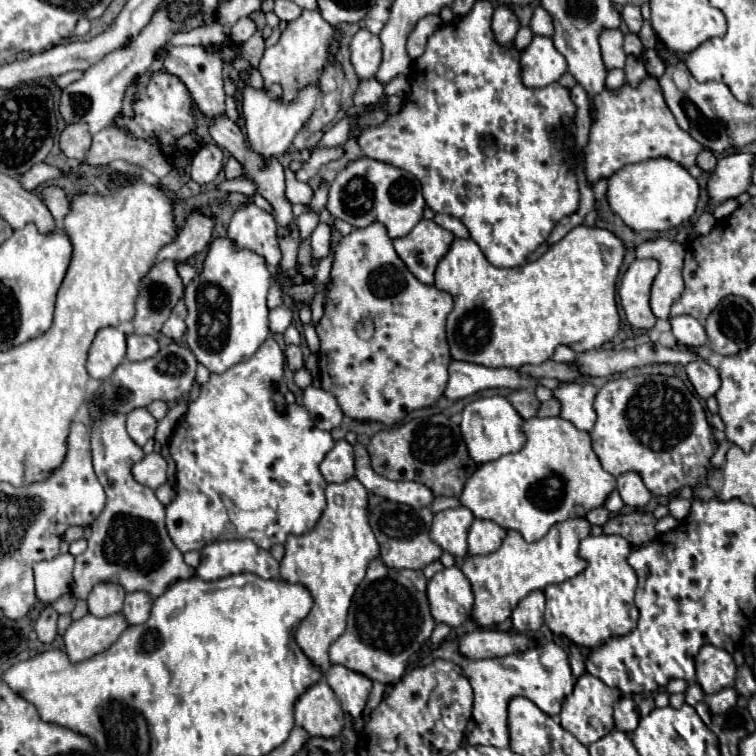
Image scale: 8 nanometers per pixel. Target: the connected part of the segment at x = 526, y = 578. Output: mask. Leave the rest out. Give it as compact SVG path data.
M570 518L560 524L554 524L550 528L550 532L538 542L526 542L520 532L508 530L508 536L504 538L502 546L496 552L486 554L486 556L468 556L462 564L462 572L470 580L474 596L476 596L474 612L472 612L476 624L478 626L496 626L496 624L504 622L512 614L516 604L532 590L544 590L548 584L560 584L572 576L580 574L588 564L584 558L578 556L578 546L580 546L580 540L590 536L590 530L592 530L592 524L586 518Z

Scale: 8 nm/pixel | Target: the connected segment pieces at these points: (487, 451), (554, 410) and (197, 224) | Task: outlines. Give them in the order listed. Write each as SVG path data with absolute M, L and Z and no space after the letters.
M490 396L490 398L478 398L470 402L462 410L460 430L462 430L464 442L468 444L470 456L478 464L498 460L500 456L510 454L510 452L518 452L526 444L526 436L522 432L522 418L514 410L514 406L508 402L506 396Z
M556 398L542 402L540 412L538 412L538 416L558 416L558 414L560 414L560 402Z
M192 212L190 218L186 220L184 228L178 232L178 238L158 252L158 260L160 262L172 260L176 264L190 260L194 254L208 248L208 244L212 240L212 228L214 228L212 216Z

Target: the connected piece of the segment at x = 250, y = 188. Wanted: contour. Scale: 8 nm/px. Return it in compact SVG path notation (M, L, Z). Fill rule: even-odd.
M248 178L244 180L226 180L224 184L220 184L222 192L244 192L244 194L256 194L256 184L250 182Z

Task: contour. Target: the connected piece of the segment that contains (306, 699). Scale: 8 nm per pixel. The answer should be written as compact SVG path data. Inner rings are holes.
M322 680L308 688L294 708L296 726L304 728L310 736L336 738L344 726L344 712L336 694Z

